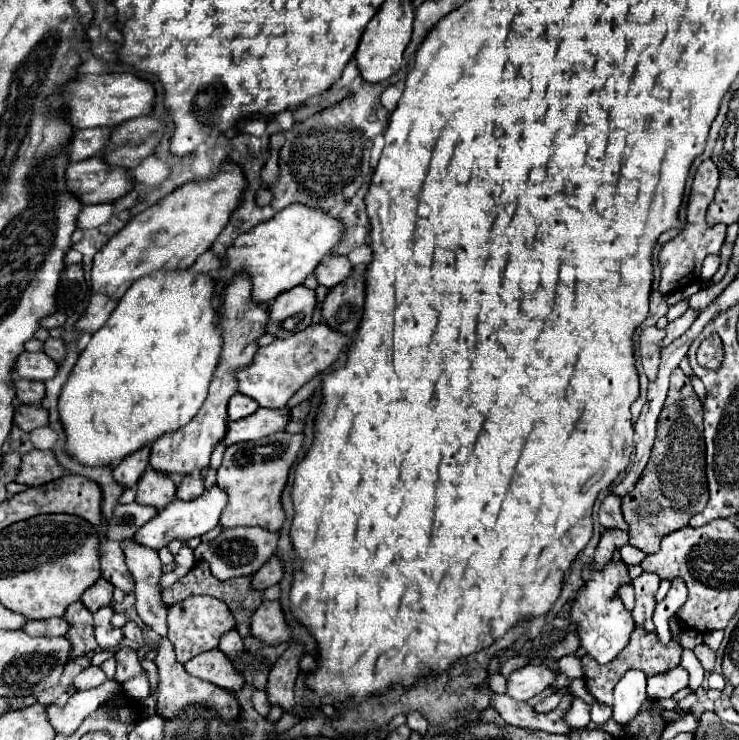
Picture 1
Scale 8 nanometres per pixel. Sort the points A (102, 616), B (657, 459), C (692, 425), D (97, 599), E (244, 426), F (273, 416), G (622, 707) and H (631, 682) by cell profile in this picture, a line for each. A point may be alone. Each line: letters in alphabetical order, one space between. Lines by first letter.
A
B C
D
E F
G H

